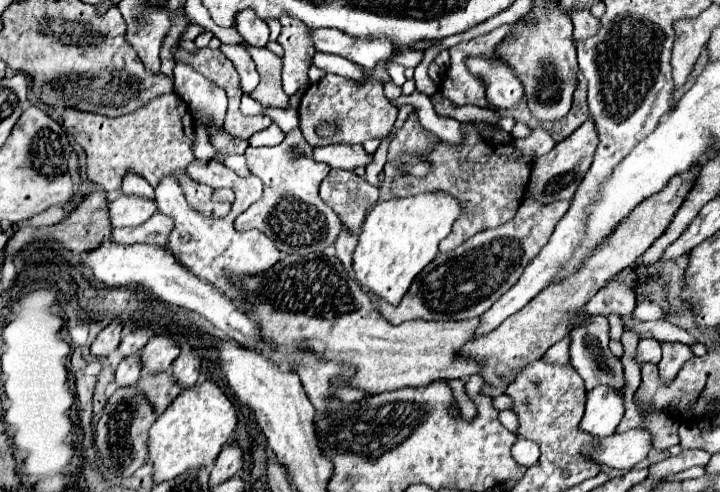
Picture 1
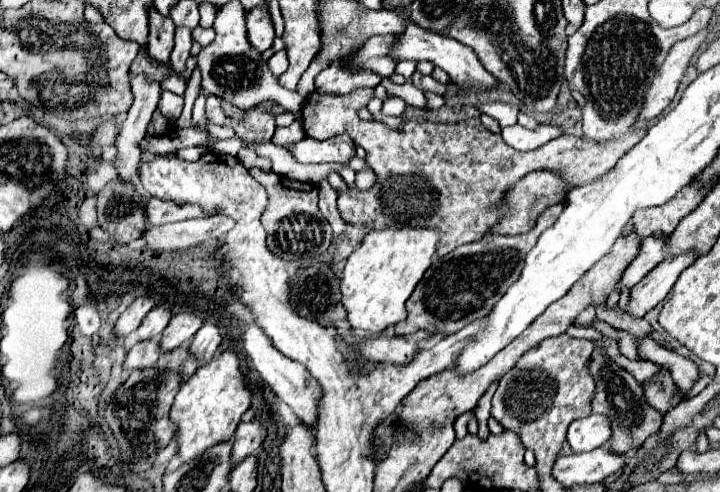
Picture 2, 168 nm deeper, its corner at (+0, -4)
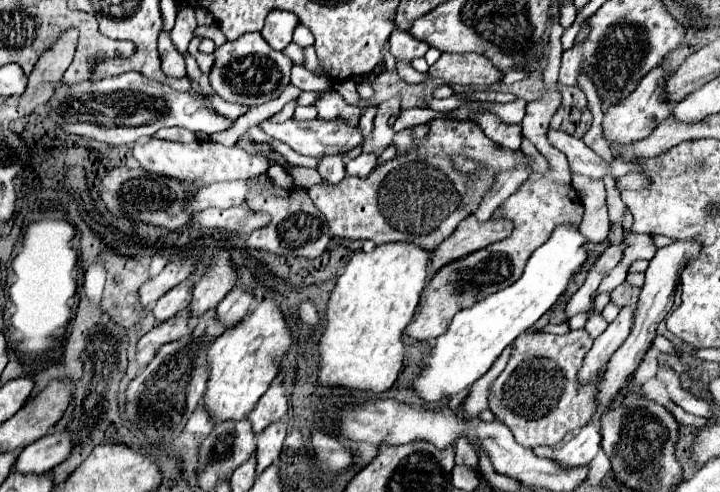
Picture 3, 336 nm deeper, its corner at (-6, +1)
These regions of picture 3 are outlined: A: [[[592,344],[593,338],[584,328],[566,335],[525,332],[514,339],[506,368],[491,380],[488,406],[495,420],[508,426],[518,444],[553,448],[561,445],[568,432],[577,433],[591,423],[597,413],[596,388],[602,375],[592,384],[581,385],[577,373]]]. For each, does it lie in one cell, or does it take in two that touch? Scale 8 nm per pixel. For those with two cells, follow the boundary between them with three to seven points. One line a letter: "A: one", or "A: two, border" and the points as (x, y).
A: one

